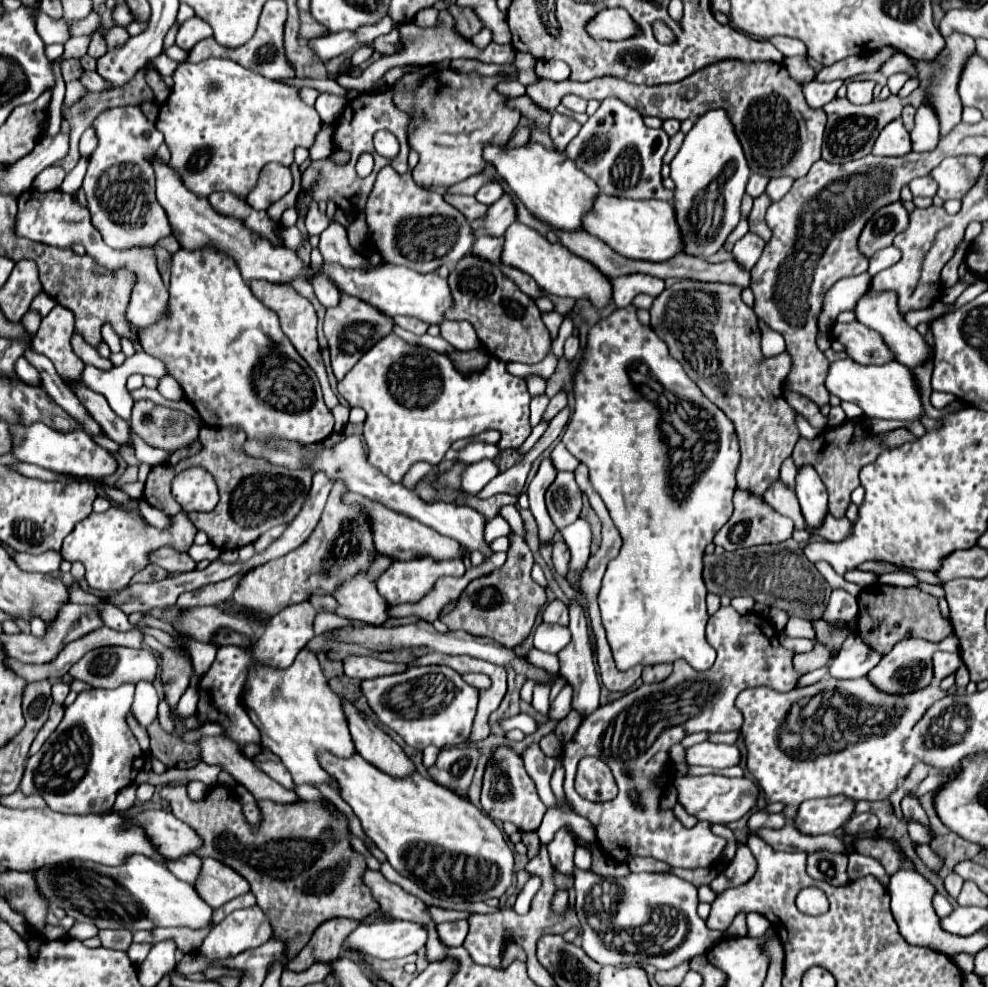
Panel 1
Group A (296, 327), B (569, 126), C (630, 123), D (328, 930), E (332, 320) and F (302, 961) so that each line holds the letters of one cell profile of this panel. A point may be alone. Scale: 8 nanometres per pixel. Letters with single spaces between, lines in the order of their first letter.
A
B
C
D F
E

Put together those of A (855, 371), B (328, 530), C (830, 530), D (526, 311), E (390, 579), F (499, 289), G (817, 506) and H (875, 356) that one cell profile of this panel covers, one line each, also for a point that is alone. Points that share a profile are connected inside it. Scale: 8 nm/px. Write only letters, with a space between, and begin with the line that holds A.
A
B
C
D F
E
G
H

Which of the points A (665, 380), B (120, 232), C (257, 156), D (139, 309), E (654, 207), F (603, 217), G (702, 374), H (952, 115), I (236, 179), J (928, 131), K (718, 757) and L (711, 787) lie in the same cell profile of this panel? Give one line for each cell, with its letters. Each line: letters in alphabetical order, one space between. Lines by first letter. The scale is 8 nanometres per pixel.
A
B
C I
D
E F
G
H
J
K
L

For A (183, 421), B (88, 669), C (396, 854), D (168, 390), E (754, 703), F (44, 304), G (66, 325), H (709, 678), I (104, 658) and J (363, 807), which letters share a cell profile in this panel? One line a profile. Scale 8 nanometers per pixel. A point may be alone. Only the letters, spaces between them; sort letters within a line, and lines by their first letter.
A
B I
C J
D
E
F
G
H

